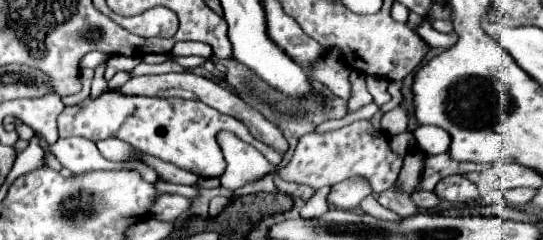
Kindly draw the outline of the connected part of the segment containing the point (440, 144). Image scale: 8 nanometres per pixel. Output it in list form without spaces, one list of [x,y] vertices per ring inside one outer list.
[[[420,125],[414,131],[414,137],[416,137],[416,143],[420,143],[424,151],[428,151],[428,155],[438,155],[438,153],[448,151],[450,141],[452,141],[448,131],[434,125]]]

